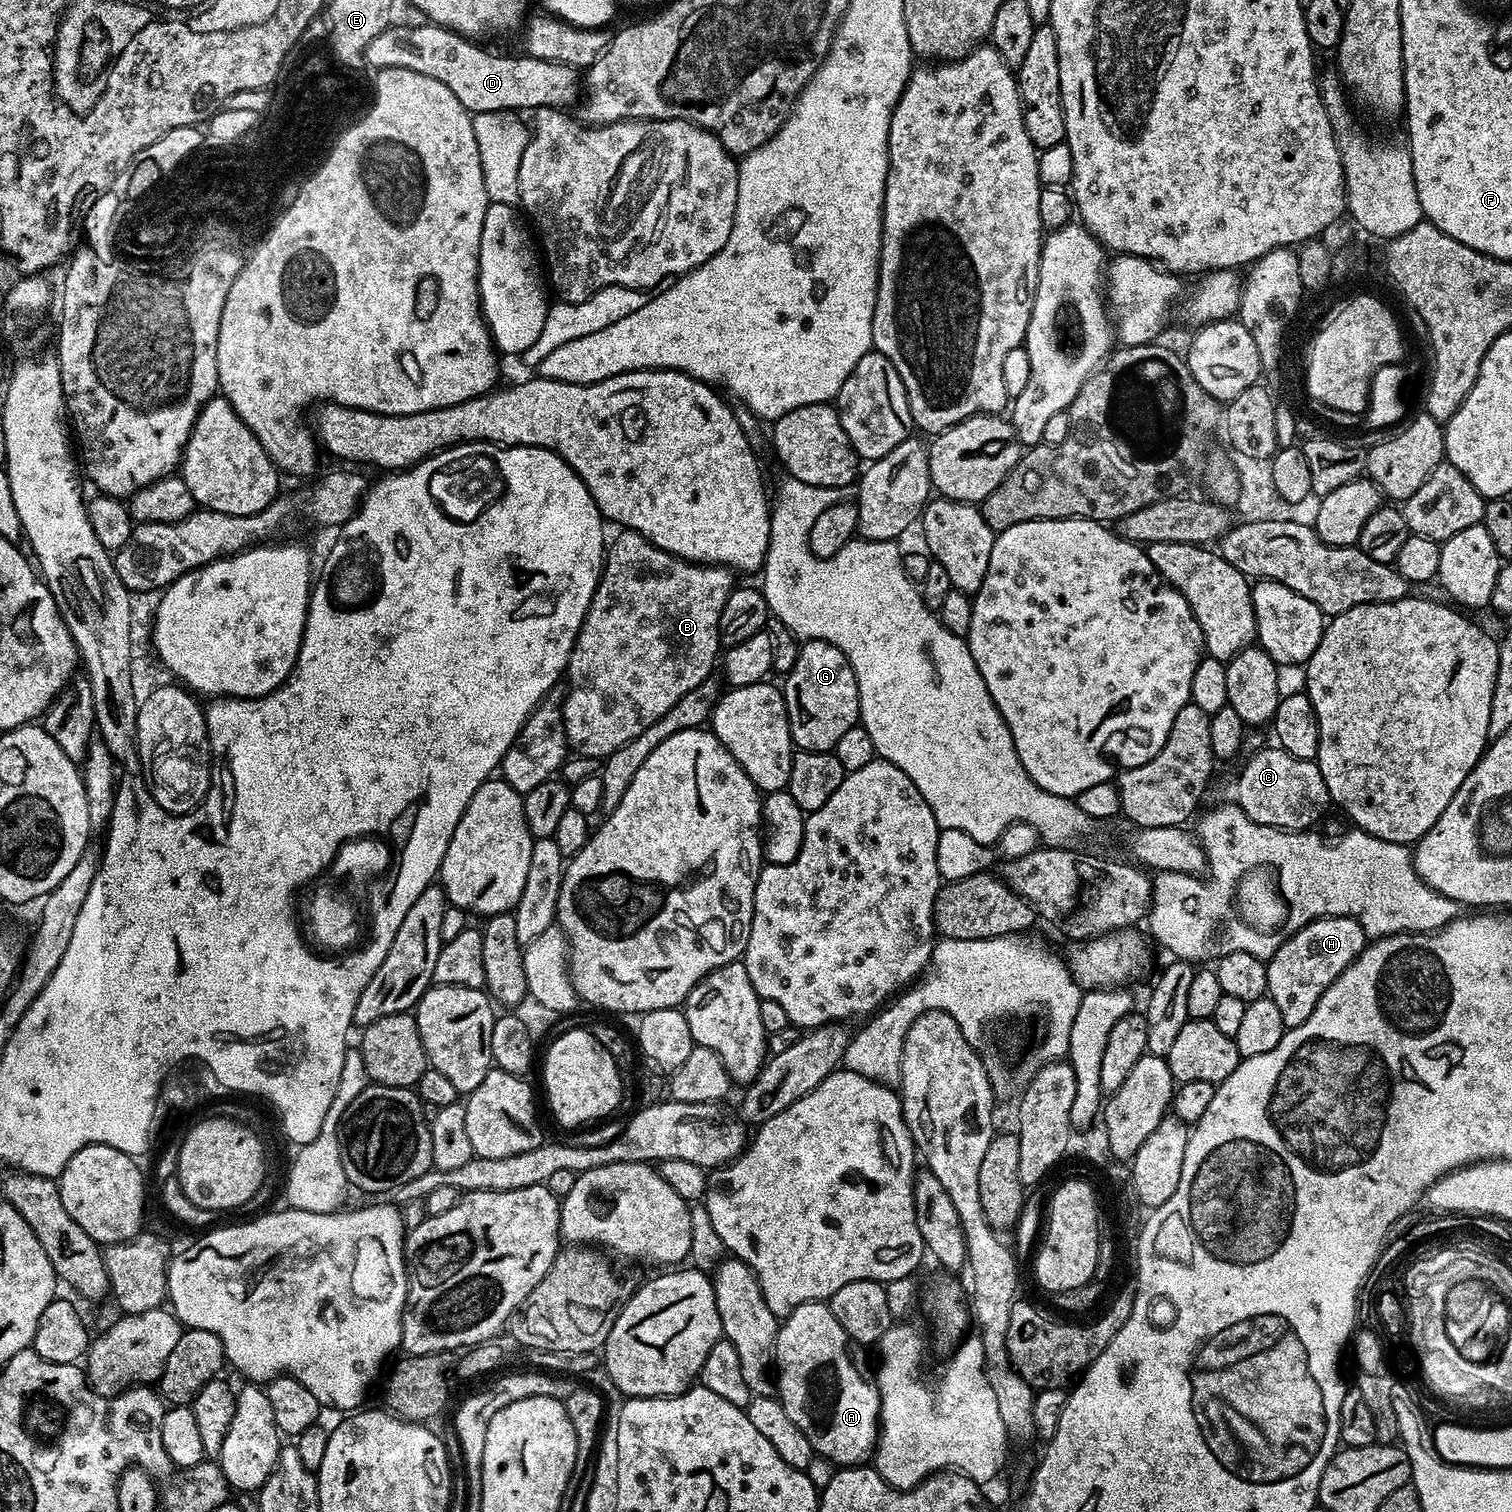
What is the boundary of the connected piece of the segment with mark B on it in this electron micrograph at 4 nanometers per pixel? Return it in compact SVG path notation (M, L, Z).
M620 530L617 533L613 540L611 537L607 545L604 570L600 573L600 584L590 602L590 610L582 622L580 633L574 642L574 650L568 659L566 680L572 683L572 689L570 687L567 689L564 698L564 725L569 749L581 756L603 758L609 756L614 750L626 746L626 742L638 738L638 734L642 734L646 726L654 726L654 722L658 722L658 718L662 718L662 714L666 714L666 710L670 710L670 706L674 706L678 698L690 694L690 690L694 690L702 681L713 675L712 667L715 664L717 667L718 657L722 652L718 634L718 618L722 618L722 606L726 606L726 598L730 598L734 587L734 581L732 581L734 576L729 569L714 564L692 564L689 560L672 556L666 550L654 546L645 536L637 532Z

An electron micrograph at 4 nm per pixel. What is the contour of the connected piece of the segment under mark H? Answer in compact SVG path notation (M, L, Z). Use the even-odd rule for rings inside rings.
M1323 916L1321 920L1311 920L1280 943L1278 950L1266 962L1268 965L1266 996L1274 1002L1274 1006L1278 1006L1285 1029L1302 1026L1302 1022L1306 1022L1306 1018L1314 1014L1314 1006L1318 1006L1318 998L1322 998L1322 994L1326 994L1326 990L1340 977L1342 970L1346 970L1346 966L1350 966L1356 961L1358 954L1362 954L1365 943L1366 937L1362 926L1354 918L1345 916Z

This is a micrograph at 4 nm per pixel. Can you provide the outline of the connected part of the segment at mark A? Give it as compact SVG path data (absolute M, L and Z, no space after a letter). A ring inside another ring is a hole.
M817 1302L815 1304L803 1304L798 1306L786 1317L783 1317L782 1323L776 1330L776 1350L774 1353L774 1392L780 1401L780 1405L786 1410L786 1415L792 1419L794 1426L798 1426L798 1430L802 1430L802 1434L806 1434L807 1441L810 1442L813 1453L819 1459L827 1460L833 1466L860 1466L865 1463L864 1460L873 1455L876 1451L876 1442L880 1430L880 1392L876 1388L875 1383L852 1361L852 1356L848 1353L850 1349L850 1341L846 1330L842 1330L842 1326L838 1326L838 1318L834 1318L834 1314L829 1310L827 1303Z

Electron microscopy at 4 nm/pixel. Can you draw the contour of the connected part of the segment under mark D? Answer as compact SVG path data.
M420 23L424 24L416 24L413 28L390 26L382 30L382 34L366 46L364 64L372 70L405 68L426 74L426 78L442 82L442 86L446 86L446 90L450 90L450 94L454 94L454 98L458 98L458 102L462 102L472 114L520 110L516 108L564 110L569 107L567 104L577 103L578 89L582 84L577 69L527 54L499 56L496 52L479 48L476 45L479 43L443 28L441 24Z

